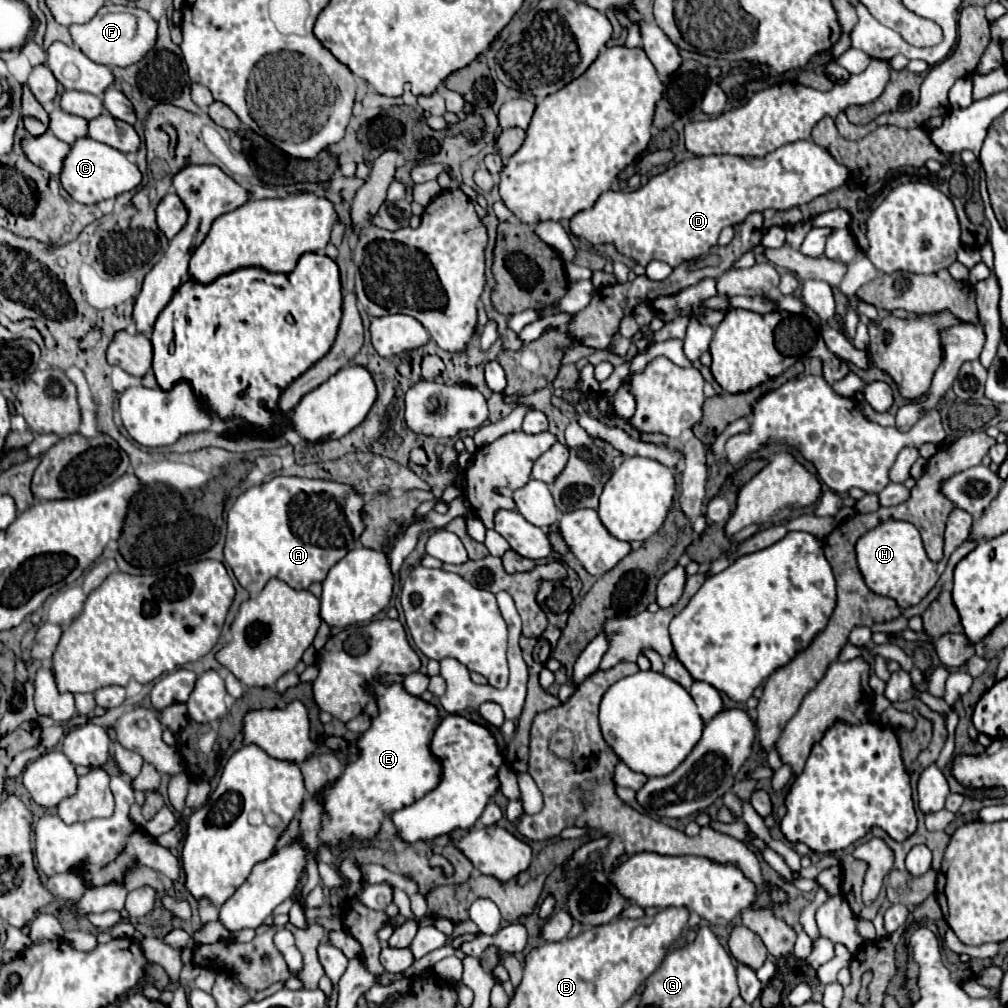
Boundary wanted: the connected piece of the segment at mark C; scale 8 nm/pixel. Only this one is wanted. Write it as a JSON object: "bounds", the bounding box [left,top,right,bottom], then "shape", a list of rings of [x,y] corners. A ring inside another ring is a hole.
{"bounds":[60,136,142,206],"shape":[[[84,136],[84,138],[78,138],[70,144],[70,152],[62,162],[60,182],[62,182],[62,188],[76,202],[90,206],[90,204],[96,204],[100,200],[116,198],[122,192],[134,190],[142,182],[142,174],[136,168],[136,164],[130,162],[126,158],[126,154],[122,154],[120,150]]]}

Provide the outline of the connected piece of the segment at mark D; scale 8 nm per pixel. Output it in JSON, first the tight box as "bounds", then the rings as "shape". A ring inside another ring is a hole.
{"bounds":[570,140,848,268],"shape":[[[812,140],[780,146],[760,162],[728,154],[694,156],[650,178],[634,192],[604,192],[590,210],[582,210],[570,220],[570,228],[592,244],[612,242],[620,254],[634,258],[636,264],[646,266],[650,260],[662,260],[676,268],[716,246],[724,226],[736,226],[748,214],[766,208],[788,210],[810,202],[840,188],[846,180],[848,170]]]}

